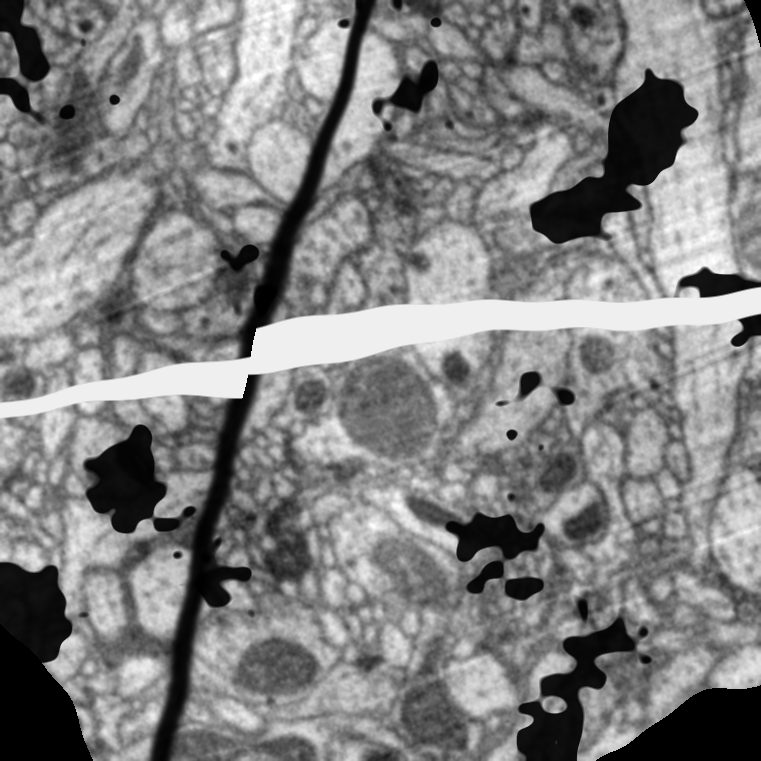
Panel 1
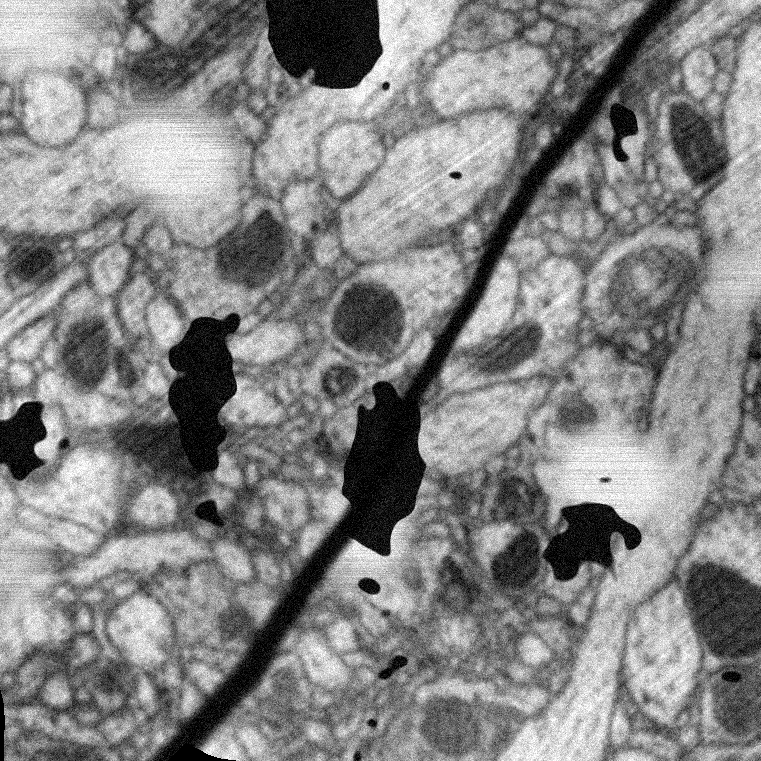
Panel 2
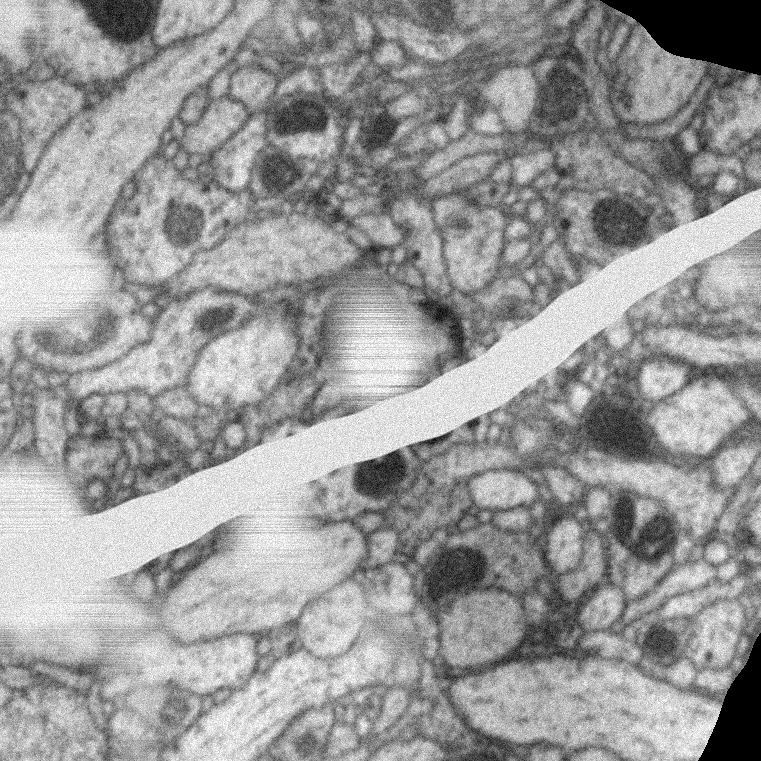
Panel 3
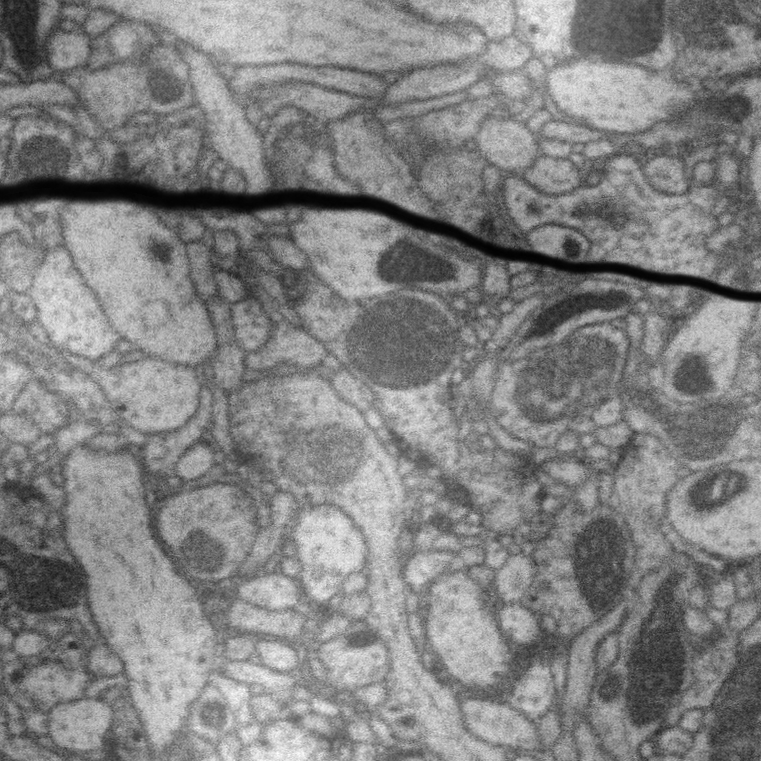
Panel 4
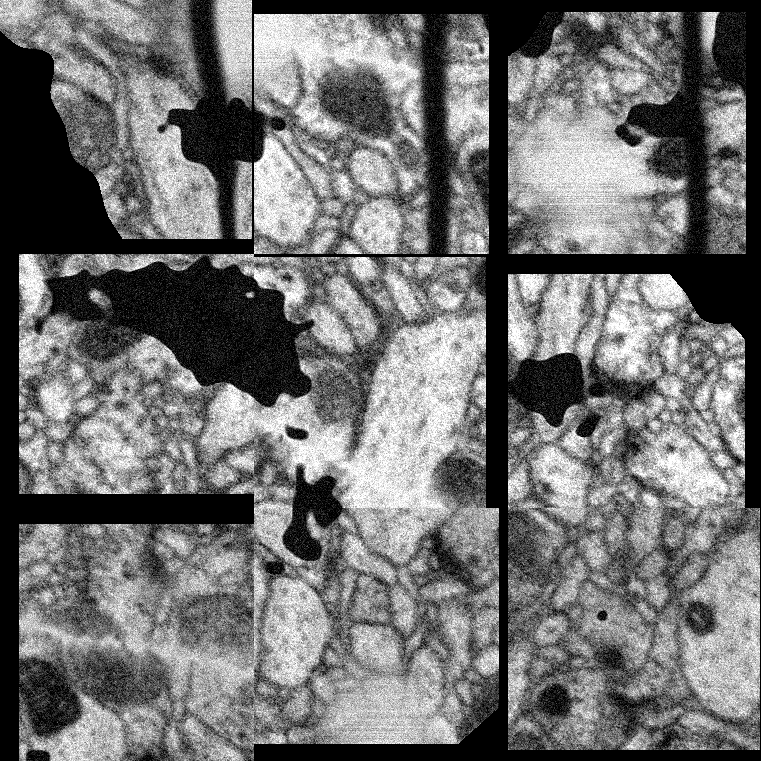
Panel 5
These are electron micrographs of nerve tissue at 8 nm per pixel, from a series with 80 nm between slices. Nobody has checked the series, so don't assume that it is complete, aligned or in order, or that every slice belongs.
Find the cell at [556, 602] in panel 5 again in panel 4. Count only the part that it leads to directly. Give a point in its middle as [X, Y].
[226, 122]

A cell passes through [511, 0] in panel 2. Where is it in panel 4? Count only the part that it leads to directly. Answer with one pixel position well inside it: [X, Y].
[0, 215]

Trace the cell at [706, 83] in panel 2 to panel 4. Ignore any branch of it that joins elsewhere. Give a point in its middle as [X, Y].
[65, 50]

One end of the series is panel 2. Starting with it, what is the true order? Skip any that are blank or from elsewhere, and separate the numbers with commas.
2, 3, 1, 4, 5

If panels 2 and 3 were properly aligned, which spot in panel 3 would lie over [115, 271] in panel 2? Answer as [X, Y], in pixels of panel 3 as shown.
[596, 606]

